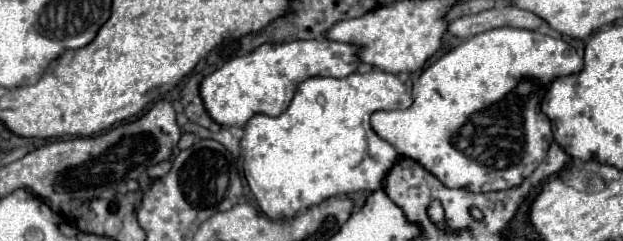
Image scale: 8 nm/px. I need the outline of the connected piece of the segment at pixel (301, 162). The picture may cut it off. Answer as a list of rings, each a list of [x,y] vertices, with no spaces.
[[[375,69],[369,73],[356,71],[343,79],[311,77],[297,87],[289,109],[279,117],[253,115],[241,139],[241,153],[246,181],[261,211],[273,221],[291,219],[295,213],[317,205],[327,197],[353,193],[359,189],[383,189],[383,181],[397,163],[399,153],[377,133],[373,133],[369,127],[369,117],[379,109],[407,109],[411,103],[411,93],[397,75]]]

